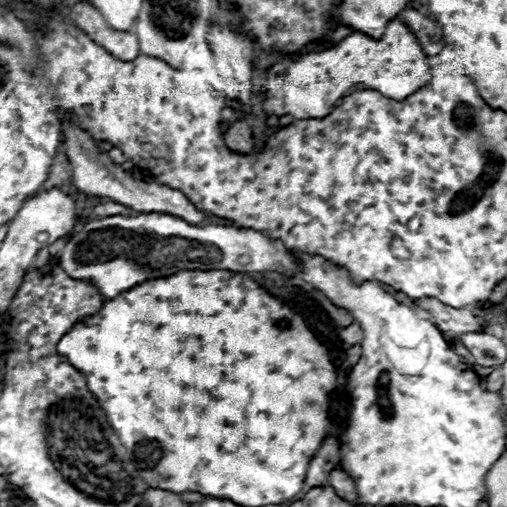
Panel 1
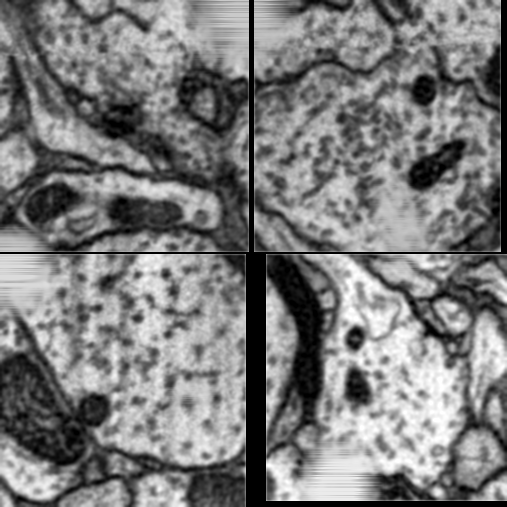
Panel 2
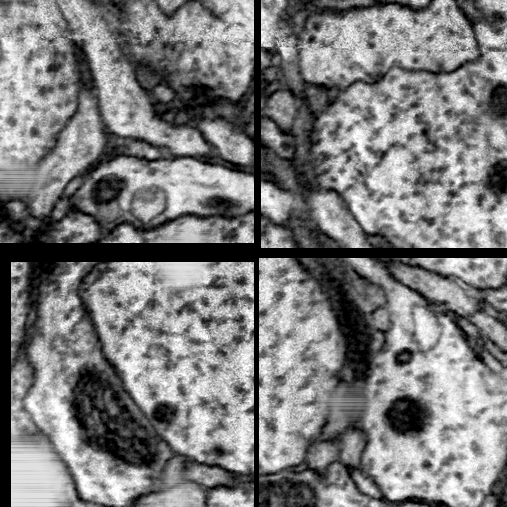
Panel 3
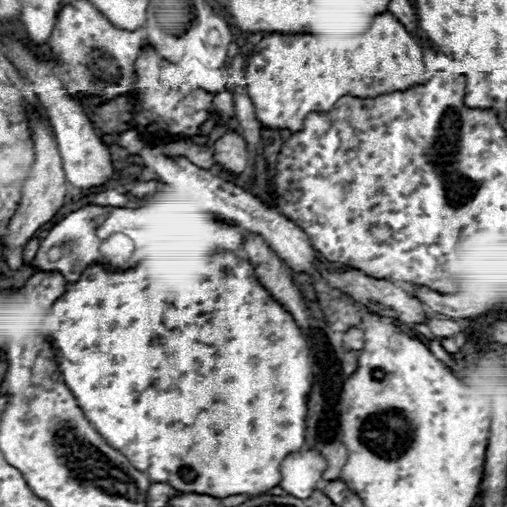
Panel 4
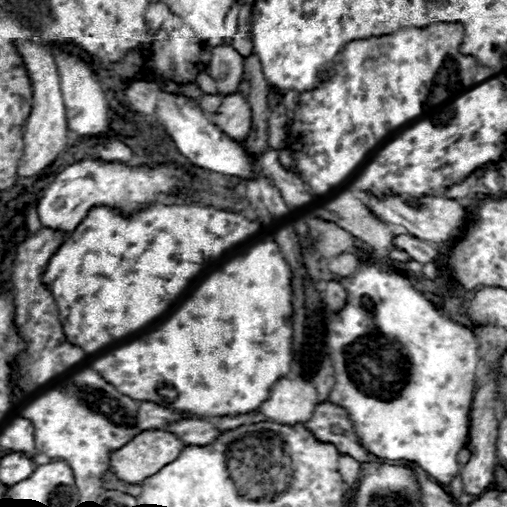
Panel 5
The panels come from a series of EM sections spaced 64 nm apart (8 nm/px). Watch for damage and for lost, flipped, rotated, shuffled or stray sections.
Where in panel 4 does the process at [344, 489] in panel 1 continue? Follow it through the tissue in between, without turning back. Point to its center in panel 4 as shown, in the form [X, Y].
[335, 455]

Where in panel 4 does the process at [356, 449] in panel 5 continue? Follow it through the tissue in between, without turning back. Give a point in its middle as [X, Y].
[336, 491]

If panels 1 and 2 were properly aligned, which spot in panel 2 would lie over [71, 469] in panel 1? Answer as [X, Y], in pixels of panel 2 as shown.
[16, 421]

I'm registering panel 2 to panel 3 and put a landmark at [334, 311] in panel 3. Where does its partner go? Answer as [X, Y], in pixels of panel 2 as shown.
[284, 297]

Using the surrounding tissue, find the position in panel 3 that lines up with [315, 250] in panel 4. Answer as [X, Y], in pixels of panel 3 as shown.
[353, 220]

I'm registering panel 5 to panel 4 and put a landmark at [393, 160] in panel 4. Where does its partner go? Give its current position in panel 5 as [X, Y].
[398, 113]

